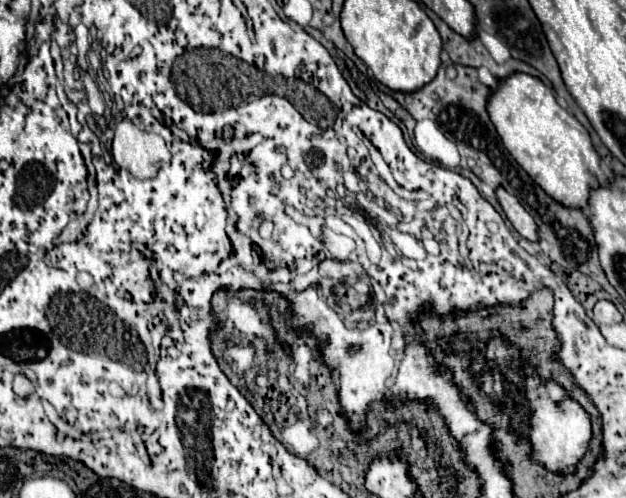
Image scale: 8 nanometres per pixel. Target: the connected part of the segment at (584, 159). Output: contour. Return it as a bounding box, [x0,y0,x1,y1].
[490,74,608,208]

